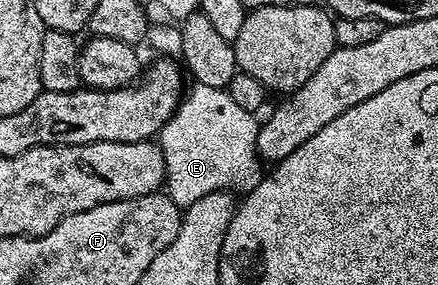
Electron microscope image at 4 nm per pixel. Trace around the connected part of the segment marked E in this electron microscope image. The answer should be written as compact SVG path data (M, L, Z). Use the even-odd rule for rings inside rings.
M190 87L157 137L164 153L166 193L182 210L215 191L253 190L263 177L257 150L260 123L255 115L239 108L228 89Z

